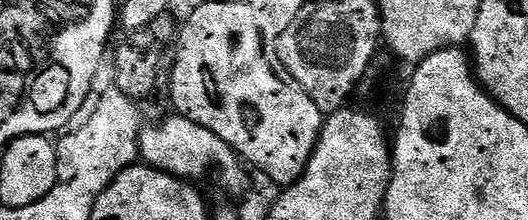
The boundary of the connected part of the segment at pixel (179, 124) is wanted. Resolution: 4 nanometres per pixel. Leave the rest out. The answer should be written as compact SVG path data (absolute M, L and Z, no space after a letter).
M170 113L163 123L143 126L138 135L138 154L143 164L175 175L177 179L199 181L210 170L218 171L218 179L230 195L241 196L248 186L248 171L239 155L227 143L220 141L216 133L177 113Z

